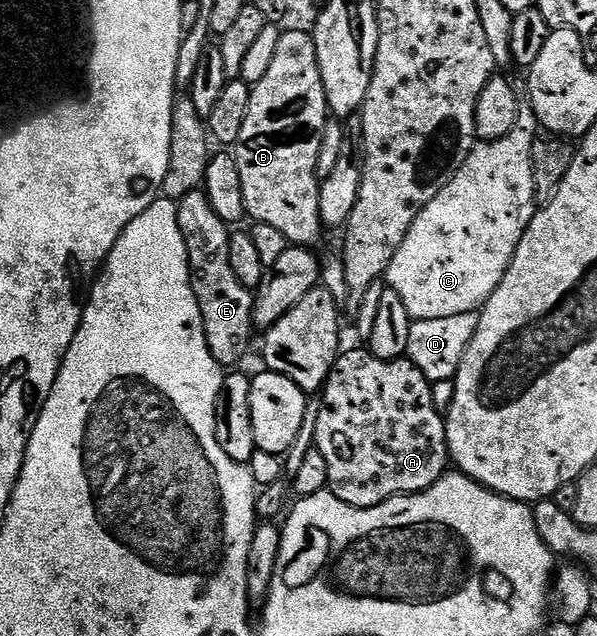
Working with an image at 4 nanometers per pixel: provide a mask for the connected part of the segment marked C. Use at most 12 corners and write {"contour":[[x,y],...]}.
{"contour":[[521,102],[386,272],[412,320],[479,312],[538,210]]}

